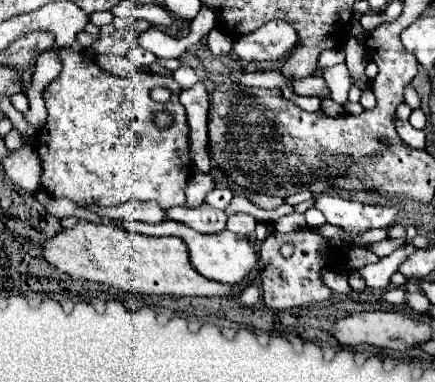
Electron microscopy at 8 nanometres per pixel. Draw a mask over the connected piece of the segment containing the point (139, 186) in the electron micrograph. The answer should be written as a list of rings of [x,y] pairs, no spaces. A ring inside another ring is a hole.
[[[74,49],[58,51],[62,61],[60,75],[48,83],[42,91],[48,119],[46,125],[36,131],[36,151],[42,161],[42,187],[54,197],[66,197],[80,205],[102,205],[114,207],[132,199],[156,201],[164,211],[174,205],[186,205],[184,187],[192,167],[186,163],[182,151],[190,151],[188,145],[188,121],[186,109],[178,101],[180,85],[172,77],[156,73],[134,73],[128,77],[114,77],[102,71],[94,61],[86,61],[82,53]],[[154,87],[168,87],[170,99],[166,103],[156,103],[150,97]],[[168,111],[174,115],[174,123],[168,129],[158,129],[154,125],[154,115]]]

